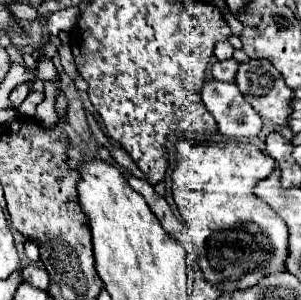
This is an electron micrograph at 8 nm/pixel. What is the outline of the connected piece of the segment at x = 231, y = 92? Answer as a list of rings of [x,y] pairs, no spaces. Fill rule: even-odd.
[[[206,79],[200,93],[202,103],[214,115],[224,139],[244,141],[260,133],[260,115],[242,99],[242,93],[234,83]]]

